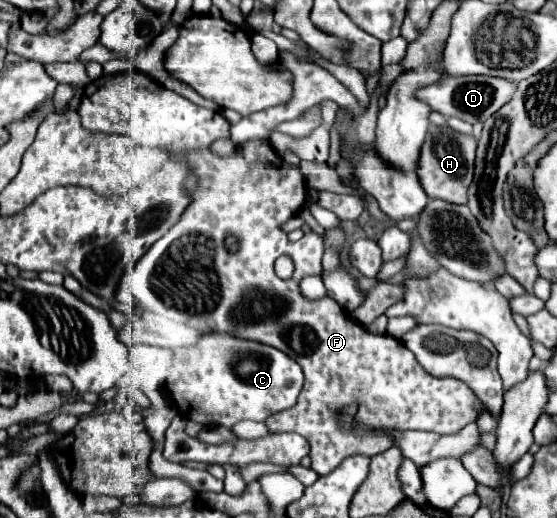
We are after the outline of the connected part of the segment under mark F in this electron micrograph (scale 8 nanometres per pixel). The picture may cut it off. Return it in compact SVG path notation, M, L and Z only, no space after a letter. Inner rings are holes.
M256 138L256 140L250 140L250 142L244 142L244 144L236 146L236 150L232 152L232 156L218 156L218 154L212 152L212 148L192 150L190 154L188 154L188 152L184 154L182 162L184 162L184 164L188 166L188 170L198 178L196 188L194 188L192 194L190 194L190 204L188 204L188 208L182 212L180 220L178 220L160 240L156 240L156 242L150 246L150 250L148 250L134 266L130 266L130 268L126 270L126 274L122 276L122 282L120 282L120 288L118 288L118 294L116 294L116 296L118 296L118 298L124 298L126 294L130 294L132 300L136 300L136 302L142 304L146 310L152 310L152 312L158 312L158 302L162 302L164 308L166 308L168 318L178 320L178 322L184 322L184 324L190 324L190 326L194 326L194 328L200 330L200 332L224 332L224 334L232 334L234 338L240 338L240 340L254 340L254 342L270 344L270 346L282 350L284 354L292 356L292 358L302 366L302 370L304 370L304 388L302 388L302 392L300 392L300 396L298 396L296 406L292 406L292 408L288 408L288 410L282 410L282 412L278 412L278 414L272 414L272 416L266 420L266 426L270 428L270 432L296 432L296 434L304 436L304 438L310 442L312 470L316 470L318 474L324 476L324 474L332 472L332 470L334 470L344 458L348 458L348 456L361 454L372 457L386 451L393 446L392 440L384 434L386 430L428 430L428 432L438 432L438 434L454 434L454 432L462 430L466 424L470 424L470 422L476 420L476 414L478 414L484 406L482 406L482 402L478 402L478 398L474 396L474 392L472 392L466 384L462 384L462 382L456 380L456 378L438 378L438 376L428 374L428 372L420 366L420 362L414 358L414 354L410 354L410 350L406 350L406 346L402 344L402 340L396 340L396 338L392 338L392 336L388 336L388 334L372 334L372 332L368 332L366 328L362 328L360 324L356 324L356 322L350 318L350 314L346 314L332 298L326 296L326 298L320 298L320 300L308 300L308 298L302 296L302 292L300 292L300 280L302 280L304 276L322 272L320 260L322 260L324 249L323 241L312 231L305 234L296 242L288 242L286 232L280 228L286 220L290 220L292 216L296 216L296 214L304 208L304 204L306 204L306 200L308 200L308 188L306 188L304 176L302 176L302 172L300 172L298 166L292 166L292 164L288 164L288 162L282 162L282 160L276 156L276 152L272 150L272 146L270 146L270 142L268 142L266 138ZM282 254L288 254L288 256L292 258L295 266L294 274L292 274L292 278L288 278L288 280L278 278L276 272L274 272L274 260L276 260L278 256L282 256ZM248 318L258 320L258 326L248 326L248 324L246 324ZM352 402L358 404L358 420L360 420L360 426L362 426L362 428L374 428L374 430L378 430L378 432L358 436L356 432L350 432L350 430L344 430L344 428L336 426L336 422L334 422L334 412L336 412L338 408L342 408L342 406L350 406Z

